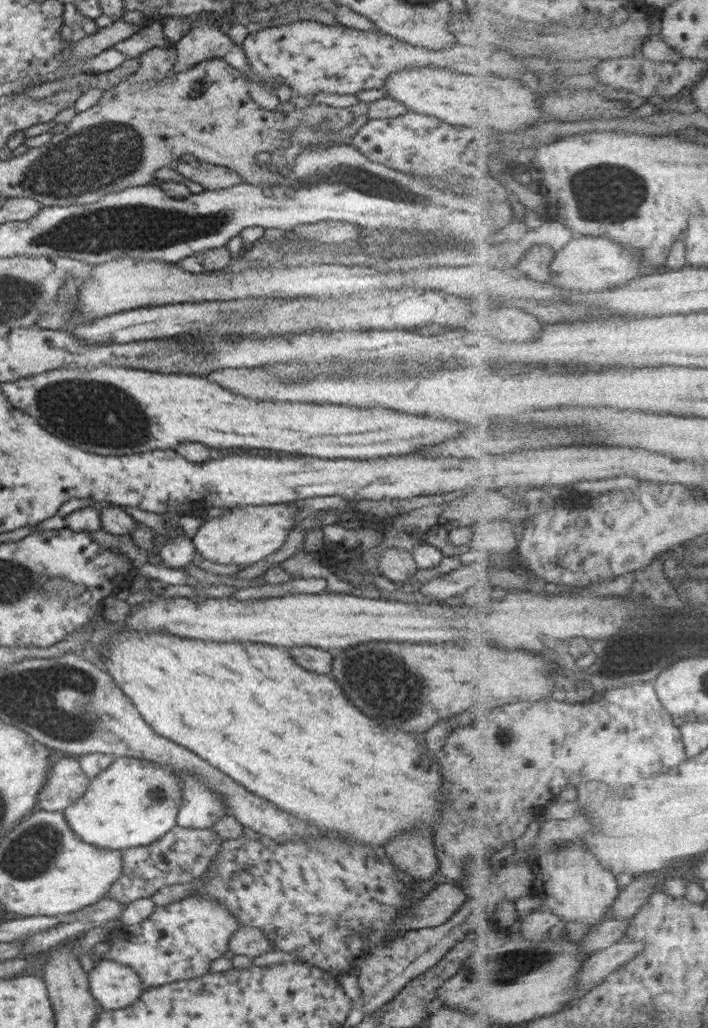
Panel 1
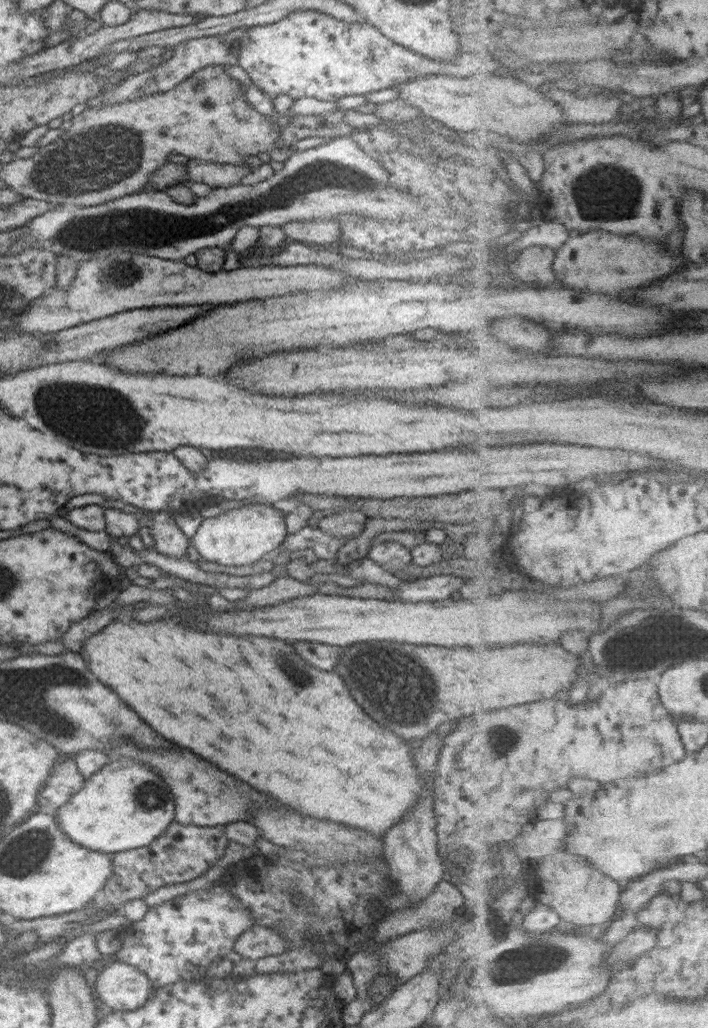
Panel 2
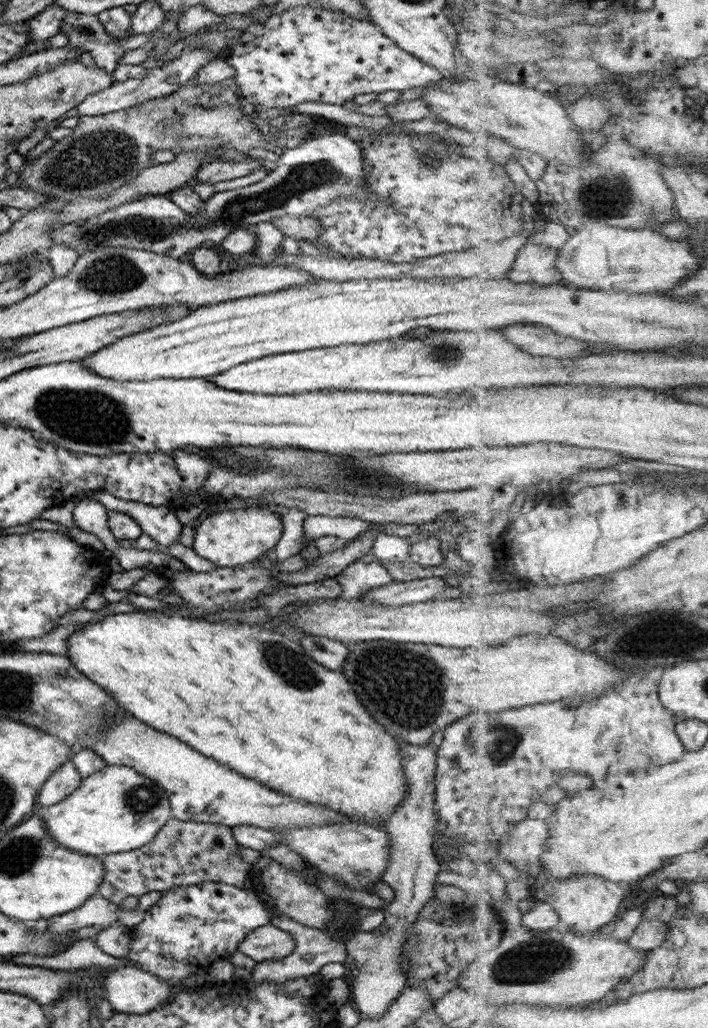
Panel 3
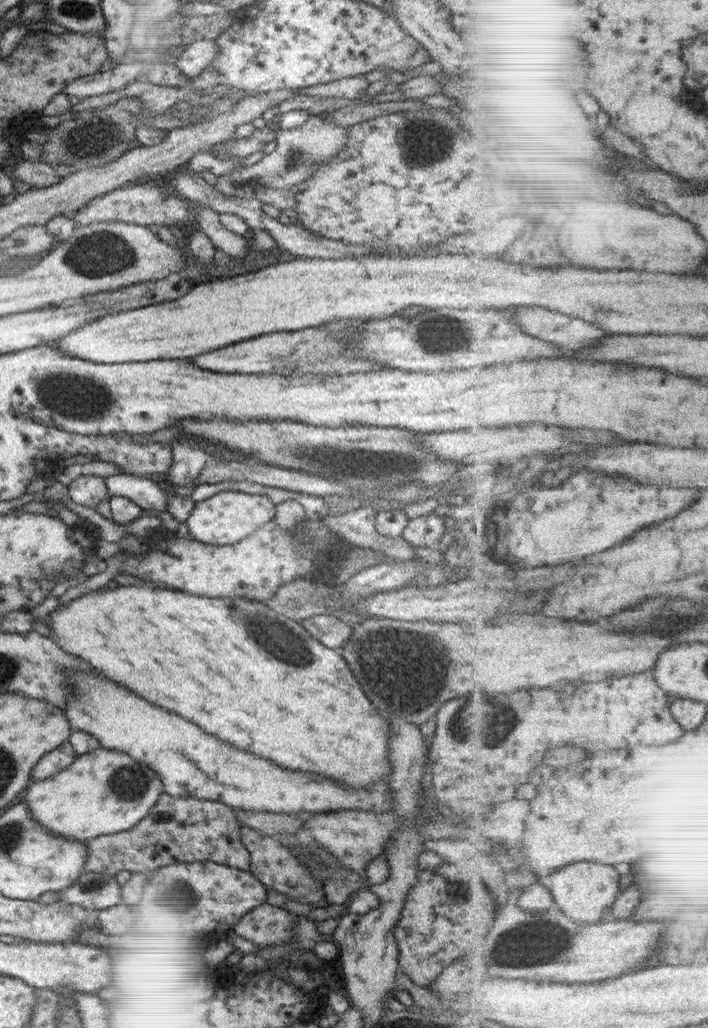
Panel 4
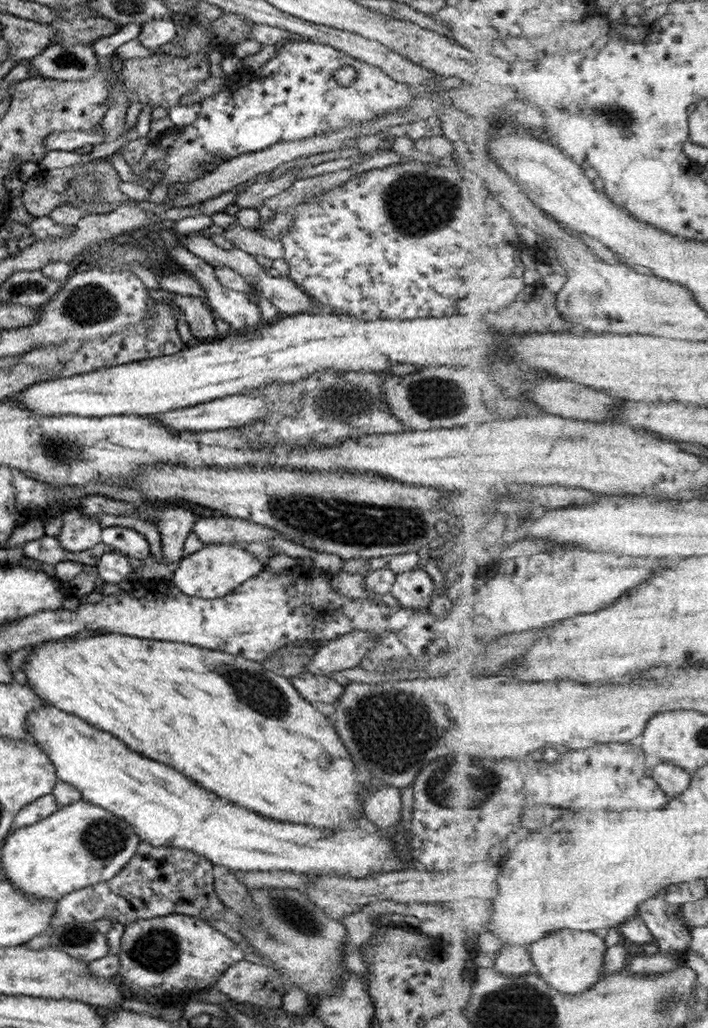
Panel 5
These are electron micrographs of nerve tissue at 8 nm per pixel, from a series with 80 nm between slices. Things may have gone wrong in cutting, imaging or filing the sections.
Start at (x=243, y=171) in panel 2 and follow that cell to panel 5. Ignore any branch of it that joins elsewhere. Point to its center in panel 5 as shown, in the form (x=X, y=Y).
(x=250, y=197)

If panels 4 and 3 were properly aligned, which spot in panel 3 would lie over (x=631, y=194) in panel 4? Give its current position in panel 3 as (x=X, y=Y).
(x=633, y=213)

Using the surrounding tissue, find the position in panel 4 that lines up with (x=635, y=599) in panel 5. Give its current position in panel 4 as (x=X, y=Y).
(x=646, y=533)

